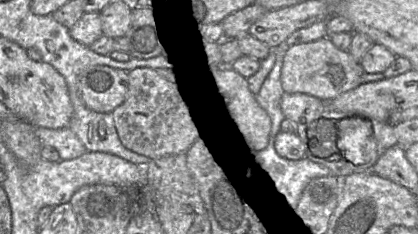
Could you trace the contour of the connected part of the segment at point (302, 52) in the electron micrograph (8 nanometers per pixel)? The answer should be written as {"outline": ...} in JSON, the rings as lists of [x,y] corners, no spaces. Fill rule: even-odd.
{"outline":[[[329,37],[297,44],[290,48],[284,46],[281,70],[284,93],[304,93],[323,101],[332,101],[363,83],[363,74],[360,62],[356,62],[349,51],[335,47]]]}

